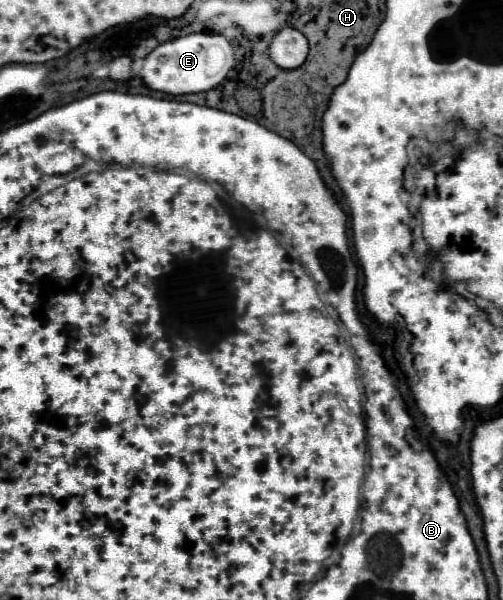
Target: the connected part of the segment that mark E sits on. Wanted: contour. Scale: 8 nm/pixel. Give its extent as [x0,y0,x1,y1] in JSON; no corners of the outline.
[139,33,235,95]

